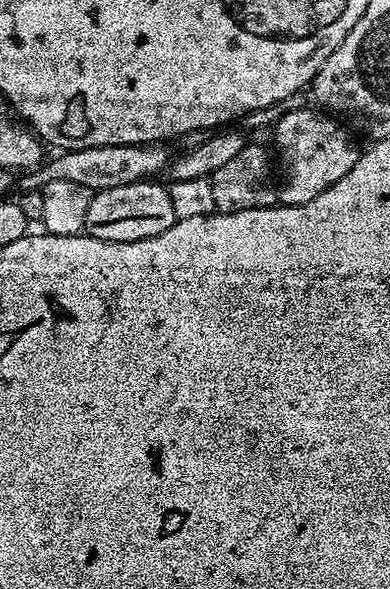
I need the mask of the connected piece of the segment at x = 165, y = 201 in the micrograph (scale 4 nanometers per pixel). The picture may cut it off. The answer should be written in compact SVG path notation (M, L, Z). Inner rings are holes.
M161 181L137 182L96 192L91 206L87 208L84 234L108 243L130 243L155 237L166 229L171 229L171 225L177 222L175 209L171 206L168 186L159 182Z

